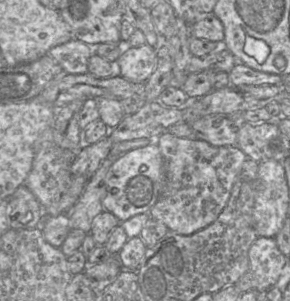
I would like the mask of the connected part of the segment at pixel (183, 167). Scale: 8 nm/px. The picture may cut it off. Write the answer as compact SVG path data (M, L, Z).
M169 132L161 134L153 143L158 145L163 158L164 187L149 211L150 217L165 224L170 231L186 236L208 227L226 206L247 155L237 145L216 147L201 139L179 138Z

